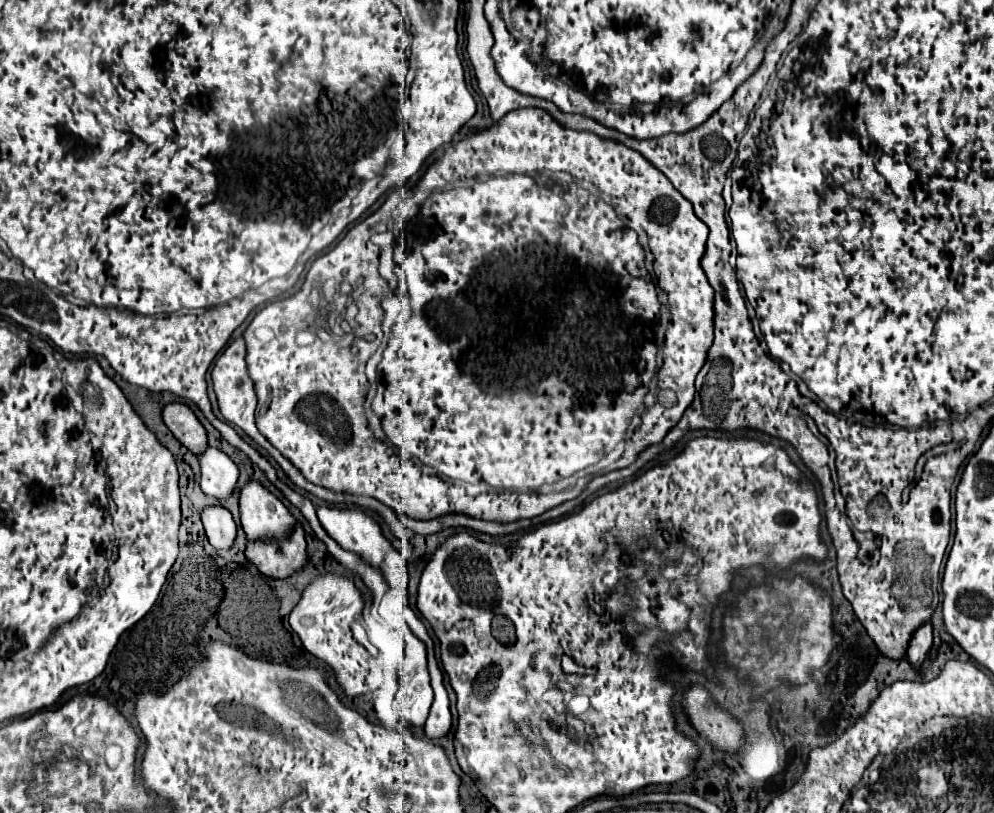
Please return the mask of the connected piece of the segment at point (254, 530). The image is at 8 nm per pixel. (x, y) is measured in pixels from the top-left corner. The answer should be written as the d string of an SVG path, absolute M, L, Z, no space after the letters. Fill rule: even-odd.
M249 480L239 488L239 512L249 540L283 536L295 524L285 504L257 480Z

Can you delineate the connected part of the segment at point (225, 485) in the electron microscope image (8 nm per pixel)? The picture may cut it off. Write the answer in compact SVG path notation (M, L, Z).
M207 446L199 454L201 464L201 490L213 498L227 498L237 488L239 470L233 460L217 448Z

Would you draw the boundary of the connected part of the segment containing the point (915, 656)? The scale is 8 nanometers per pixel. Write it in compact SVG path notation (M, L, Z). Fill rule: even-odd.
M925 622L911 636L911 642L909 642L909 648L907 648L909 662L919 668L921 662L925 660L929 648L931 648L931 644L933 644L933 628L931 628L931 622Z

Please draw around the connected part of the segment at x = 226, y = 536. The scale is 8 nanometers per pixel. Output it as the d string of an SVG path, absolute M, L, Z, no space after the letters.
M205 506L201 510L201 520L205 526L205 534L207 534L209 542L213 544L213 548L217 548L217 550L231 548L235 534L237 534L237 526L235 526L233 516L227 508Z

